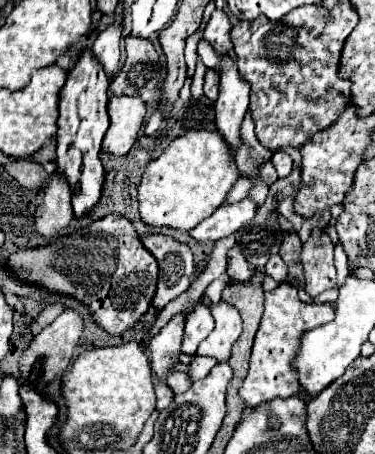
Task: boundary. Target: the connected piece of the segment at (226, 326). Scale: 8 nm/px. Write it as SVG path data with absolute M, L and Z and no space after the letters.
M218 302L210 310L216 320L216 328L204 342L200 342L198 354L214 356L218 362L222 362L222 360L228 360L232 344L238 340L242 332L242 318L240 318L240 312L226 302Z

